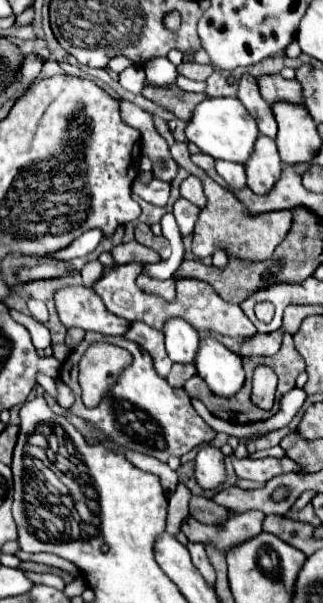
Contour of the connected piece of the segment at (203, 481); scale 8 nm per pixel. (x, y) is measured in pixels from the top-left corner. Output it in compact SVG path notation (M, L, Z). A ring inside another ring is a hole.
M211 444L201 446L195 458L195 480L203 490L219 490L227 482L223 460L225 456L219 448L213 448Z

